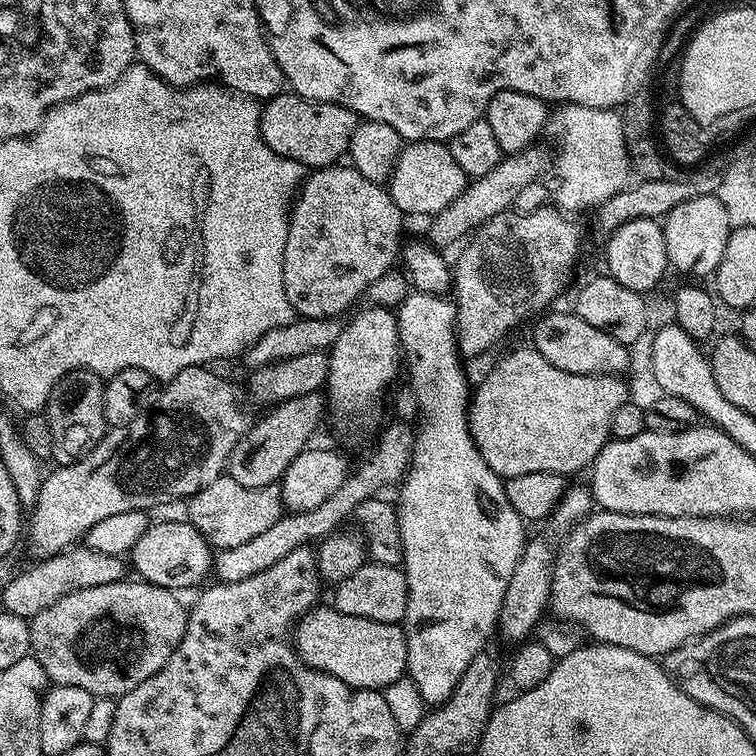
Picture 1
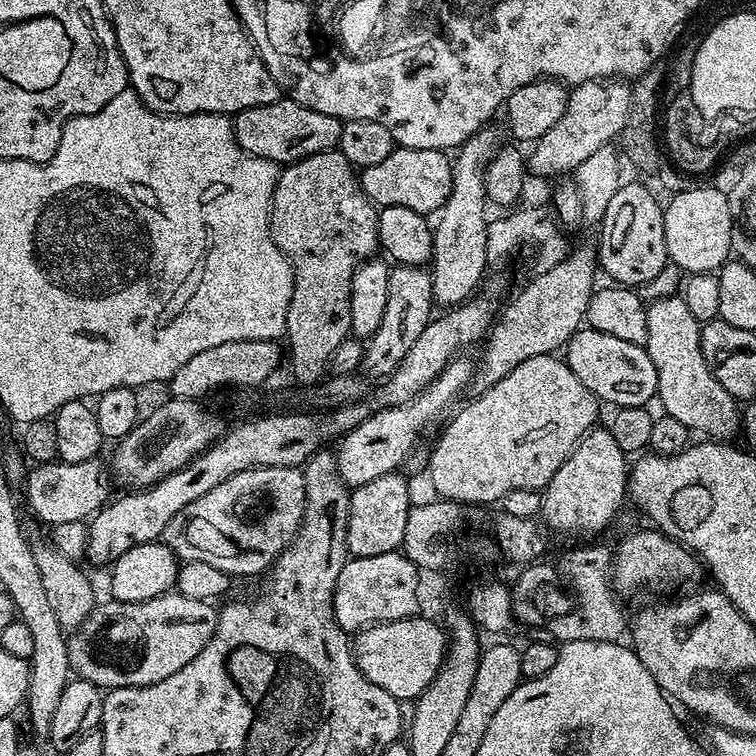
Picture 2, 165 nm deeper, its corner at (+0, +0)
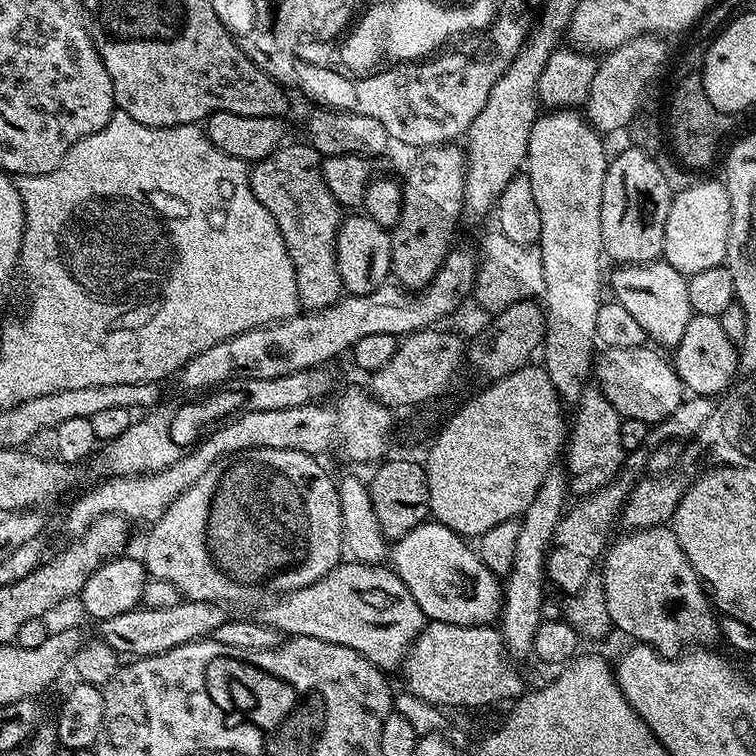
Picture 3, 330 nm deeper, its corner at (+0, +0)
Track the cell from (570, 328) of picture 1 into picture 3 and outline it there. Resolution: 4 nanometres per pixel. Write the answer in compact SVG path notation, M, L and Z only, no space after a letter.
M655 347L631 348L630 350L603 349L594 360L594 380L606 394L610 406L624 418L638 418L649 426L659 424L685 399L686 389L678 378L675 368L667 359L659 356Z

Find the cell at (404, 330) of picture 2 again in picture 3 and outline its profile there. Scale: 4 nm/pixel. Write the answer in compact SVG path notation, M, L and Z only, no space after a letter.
M453 142L451 144L435 144L429 148L419 149L415 153L416 165L408 172L408 177L403 177L402 187L404 190L404 197L402 198L402 214L398 218L398 222L390 229L392 238L392 271L391 275L394 277L395 283L400 287L408 289L409 292L419 292L434 278L434 274L438 274L438 270L442 266L442 262L448 257L449 252L453 251L454 244L452 239L456 236L456 227L459 226L460 220L464 216L464 187L466 186L466 166L468 158L465 149L459 143Z

